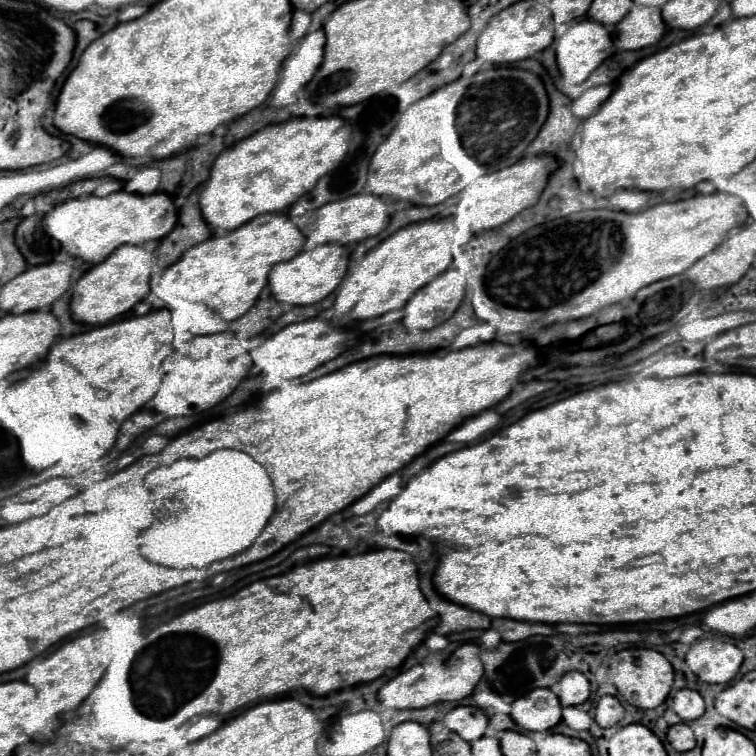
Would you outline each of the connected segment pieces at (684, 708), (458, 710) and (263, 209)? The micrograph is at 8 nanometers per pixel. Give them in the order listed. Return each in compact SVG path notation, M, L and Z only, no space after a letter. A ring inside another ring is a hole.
M694 689L676 691L676 695L672 699L672 707L682 717L682 721L686 721L686 723L702 717L704 709L706 709L702 695L698 691L694 691Z
M454 707L452 711L446 713L442 719L444 727L458 733L464 741L474 741L480 739L488 727L488 717L480 707ZM486 725L486 727L484 727Z
M338 115L294 117L268 125L218 155L209 179L199 188L202 215L212 229L232 231L256 215L286 211L296 199L312 191L320 177L342 163L348 147L350 127Z

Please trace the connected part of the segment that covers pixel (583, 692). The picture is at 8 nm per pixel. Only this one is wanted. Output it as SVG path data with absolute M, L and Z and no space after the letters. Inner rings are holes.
M568 671L558 681L558 699L566 705L580 705L590 697L590 685L588 679L580 671Z

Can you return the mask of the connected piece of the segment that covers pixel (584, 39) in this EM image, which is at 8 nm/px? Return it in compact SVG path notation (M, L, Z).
M594 21L574 23L556 43L556 61L564 81L582 83L588 75L614 53L610 31Z

